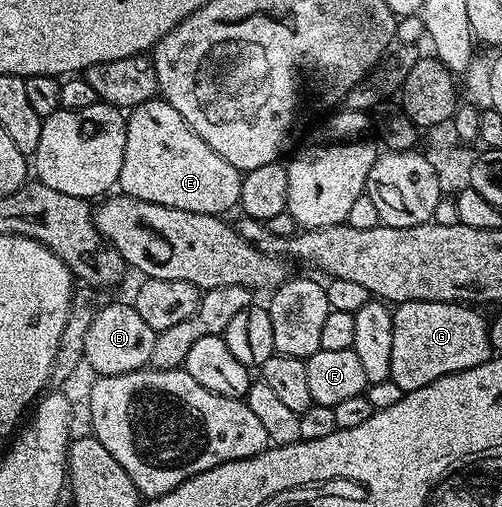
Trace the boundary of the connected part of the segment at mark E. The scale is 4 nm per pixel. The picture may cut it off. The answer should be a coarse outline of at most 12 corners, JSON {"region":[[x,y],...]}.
{"region":[[166,100],[129,109],[125,195],[217,216],[243,173]]}

